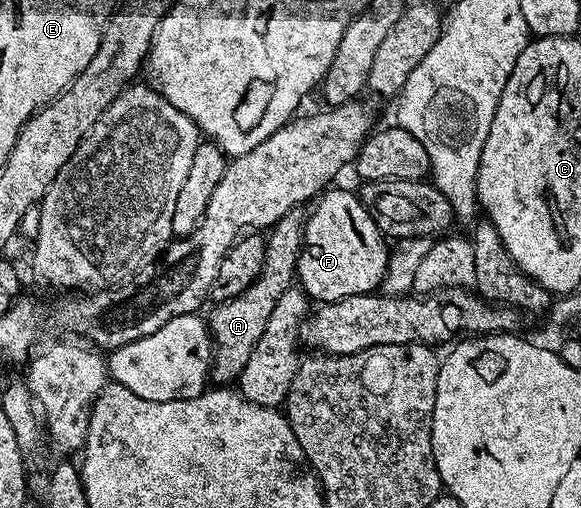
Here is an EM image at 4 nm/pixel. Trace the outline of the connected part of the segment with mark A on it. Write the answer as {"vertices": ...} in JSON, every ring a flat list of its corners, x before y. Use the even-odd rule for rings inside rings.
{"vertices":[[289,213,272,224,266,235,264,264,258,277,245,291,238,293,238,297,217,302,216,308,206,315,208,332,212,335,210,379,213,384,232,385,239,380,246,361,250,361,250,353,254,353,254,345,258,345,262,333,266,333,266,324,270,322,270,313,274,313,274,305,278,305,278,297,293,287,296,262,304,245,305,222,303,214]]}

